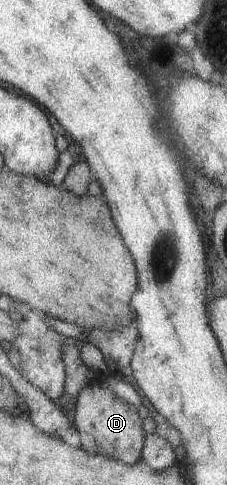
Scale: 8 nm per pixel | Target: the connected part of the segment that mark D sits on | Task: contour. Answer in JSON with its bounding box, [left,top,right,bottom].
[69,381,145,465]

